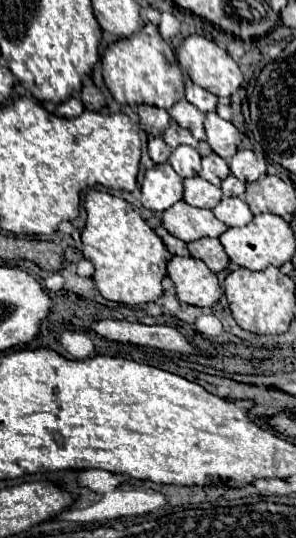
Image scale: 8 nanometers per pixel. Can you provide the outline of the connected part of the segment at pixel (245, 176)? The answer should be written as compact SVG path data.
M239 149L231 159L229 159L229 169L231 173L243 181L243 183L253 183L261 175L267 172L267 162L264 157L259 157L249 149Z

